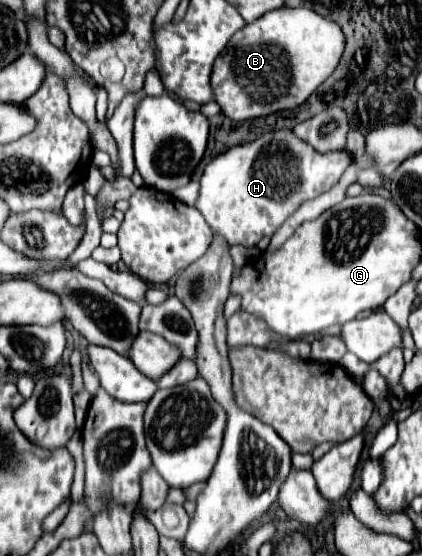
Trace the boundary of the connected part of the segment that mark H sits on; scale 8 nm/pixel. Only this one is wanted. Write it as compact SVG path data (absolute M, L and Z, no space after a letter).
M291 130L269 132L249 144L233 146L231 150L219 154L205 166L195 208L203 214L211 232L215 236L221 236L229 246L233 244L255 246L261 240L261 236L271 236L287 220L287 216L293 214L293 210L301 202L317 198L321 192L327 192L341 178L347 166L349 166L349 154L345 150L321 154L315 152L309 144L295 140Z

